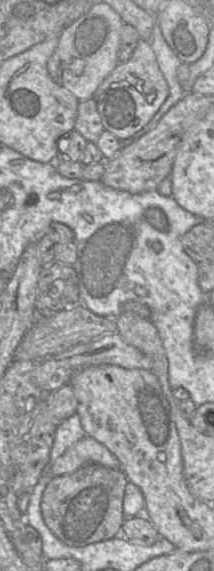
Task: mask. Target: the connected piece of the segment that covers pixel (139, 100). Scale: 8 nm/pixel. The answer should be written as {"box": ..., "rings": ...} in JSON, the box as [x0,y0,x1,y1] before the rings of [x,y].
{"box":[92,39,168,140],"rings":[[[140,39],[130,59],[126,63],[118,63],[111,74],[104,79],[94,92],[92,99],[97,103],[97,111],[104,129],[119,140],[124,140],[133,136],[151,120],[167,99],[168,94],[167,82],[159,69],[151,45],[147,41]]]}

